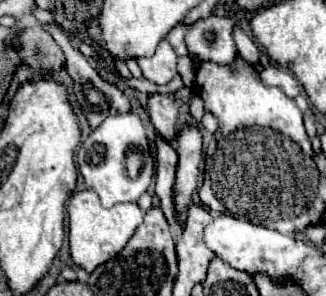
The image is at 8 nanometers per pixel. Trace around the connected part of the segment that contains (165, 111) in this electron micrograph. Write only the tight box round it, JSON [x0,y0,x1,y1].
[148,95,180,143]

